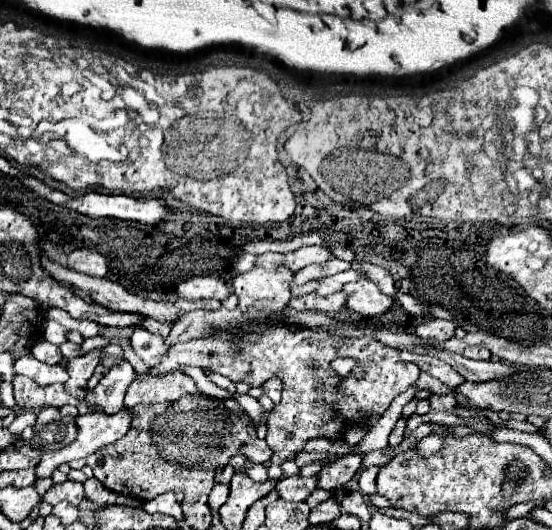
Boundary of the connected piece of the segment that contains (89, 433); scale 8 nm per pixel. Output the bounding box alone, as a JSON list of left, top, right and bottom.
[36,408,132,478]

